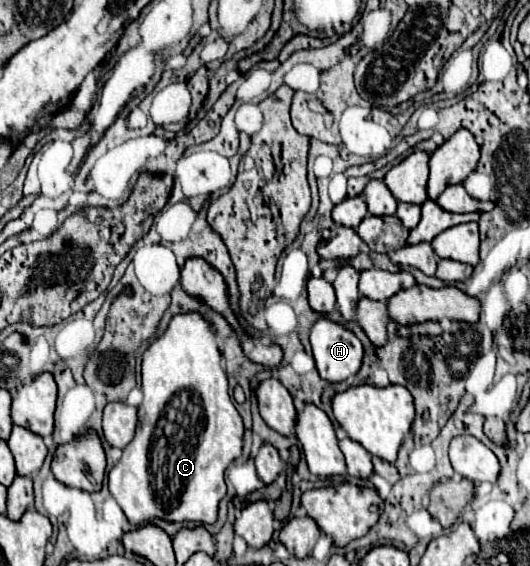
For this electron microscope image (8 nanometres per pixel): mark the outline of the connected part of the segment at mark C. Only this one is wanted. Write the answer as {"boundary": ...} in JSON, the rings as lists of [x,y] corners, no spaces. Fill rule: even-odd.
{"boundary":[[[184,312],[184,314],[176,314],[166,332],[156,338],[148,350],[142,354],[142,392],[144,392],[144,402],[140,406],[140,412],[138,412],[138,428],[136,428],[136,436],[134,440],[124,448],[124,454],[122,458],[118,460],[118,464],[110,470],[108,474],[108,488],[110,488],[110,494],[116,502],[120,502],[124,514],[128,514],[128,520],[132,524],[148,524],[148,522],[154,522],[156,518],[162,518],[162,520],[170,520],[170,522],[186,522],[186,520],[194,520],[194,522],[206,522],[206,524],[212,524],[216,520],[216,512],[218,512],[218,502],[222,500],[222,496],[226,494],[226,484],[224,484],[224,470],[230,466],[230,462],[234,458],[240,456],[242,452],[242,434],[244,434],[244,426],[242,426],[242,418],[240,414],[236,412],[230,396],[228,396],[228,378],[226,378],[226,370],[222,368],[222,354],[216,346],[216,334],[212,330],[212,324],[204,318],[204,314],[200,312]]]}

